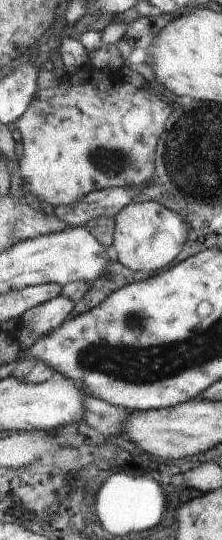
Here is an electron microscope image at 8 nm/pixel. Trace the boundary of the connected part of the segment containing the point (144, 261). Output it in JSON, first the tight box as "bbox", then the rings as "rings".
{"bbox":[113,201,190,271],"rings":[[[156,201],[131,202],[114,215],[114,220],[113,258],[133,271],[159,271],[173,263],[190,231],[180,214]]]}

